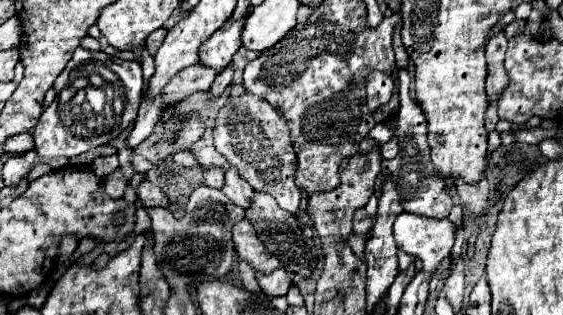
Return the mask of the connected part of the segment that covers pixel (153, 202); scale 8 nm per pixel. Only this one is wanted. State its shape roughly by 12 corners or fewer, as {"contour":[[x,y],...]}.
{"contour":[[144,180],[136,194],[146,206],[168,208],[170,198],[156,182]]}

